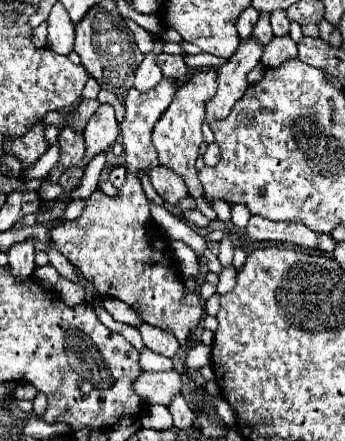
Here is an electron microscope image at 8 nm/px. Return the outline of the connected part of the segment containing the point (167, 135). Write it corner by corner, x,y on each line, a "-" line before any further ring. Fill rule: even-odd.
202,69
202,71
188,73
186,79
182,81
182,85
178,87
170,107
162,113
162,117
156,121
154,131
152,131
152,143
158,149
160,163
168,165
178,175
182,175
192,197
204,195
200,181
196,177
194,161
198,157
198,147
202,145
200,127
202,127
202,121
204,121
204,103
208,99
212,99
212,95
216,93
216,87
218,87
218,71
216,69

